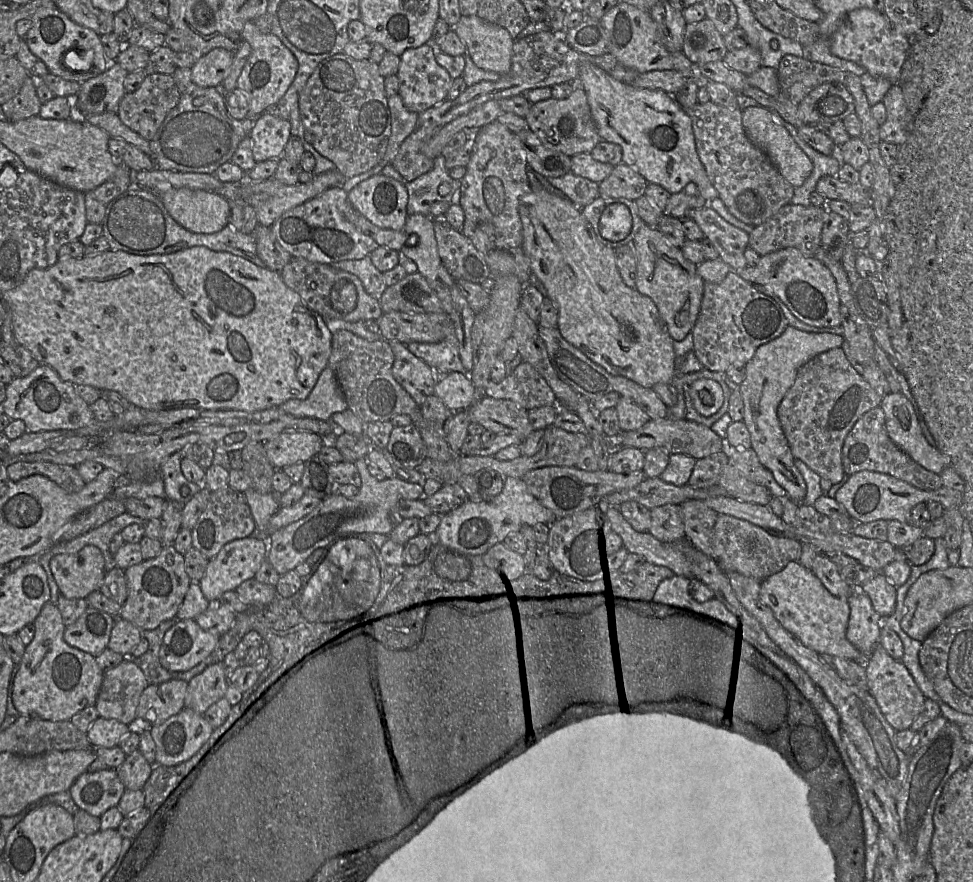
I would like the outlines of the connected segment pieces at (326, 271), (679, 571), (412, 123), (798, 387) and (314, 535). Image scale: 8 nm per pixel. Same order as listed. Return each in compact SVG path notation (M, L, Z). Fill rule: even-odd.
M292 257L280 271L284 283L297 292L303 302L325 318L346 322L378 320L383 312L380 302L369 295L360 279L328 264L313 263L301 257Z
M603 506L608 523L621 537L627 553L642 555L646 562L665 566L675 575L692 578L691 564L682 551L682 543L662 542L649 532L638 532L618 507Z
M399 94L388 97L388 106L391 112L391 135L385 155L377 166L360 174L360 182L374 175L381 174L382 169L391 164L402 142L417 127L418 113L408 110Z
M841 347L820 353L806 362L798 371L795 382L777 408L777 416L795 459L802 460L821 478L837 484L845 476L842 448L847 434L867 411L880 406L883 396L860 375L848 361Z
M366 458L354 463L361 477L361 486L357 495L345 497L333 493L325 498L311 513L284 528L271 532L268 537L267 560L274 569L283 575L294 570L318 548L328 548L338 539L348 535L380 533L389 535L394 528L391 512L400 500L417 500L424 497L423 486L410 483L394 476L377 480L367 468Z

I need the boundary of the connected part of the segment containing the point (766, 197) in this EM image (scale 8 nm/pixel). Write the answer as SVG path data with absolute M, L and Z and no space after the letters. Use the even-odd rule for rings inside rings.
M711 101L683 109L692 121L696 151L712 185L727 210L739 221L759 226L786 204L791 203L795 188L781 175L768 156L746 136L742 125L742 110L729 109Z

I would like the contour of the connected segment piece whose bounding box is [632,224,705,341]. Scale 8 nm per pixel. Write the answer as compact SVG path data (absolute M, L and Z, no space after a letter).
M641 226L632 244L637 259L636 290L655 303L672 339L683 340L694 328L703 297L705 282L696 271L697 265L684 257L681 248L670 244L657 227Z

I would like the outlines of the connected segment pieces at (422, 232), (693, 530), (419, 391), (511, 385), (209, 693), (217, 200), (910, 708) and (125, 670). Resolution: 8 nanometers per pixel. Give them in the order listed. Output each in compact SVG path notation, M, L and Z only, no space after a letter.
M422 214L408 215L403 231L406 235L417 235L418 244L416 246L404 245L402 254L412 260L418 267L418 272L425 277L430 287L434 290L442 303L443 310L450 317L456 337L459 342L460 359L464 368L470 373L473 369L473 346L472 328L475 321L475 313L469 306L466 298L460 292L456 281L444 267L438 254L437 242L433 229L434 218Z
M698 499L686 500L680 506L685 538L695 548L714 558L712 533L718 513Z
M398 340L389 341L395 361L392 375L421 407L434 394L437 374L424 360L415 356Z
M527 362L520 363L501 382L490 380L485 395L511 400L530 411L543 406L556 406L557 398L546 380Z
M223 661L206 667L189 682L184 698L184 707L203 713L225 696L229 684Z
M171 188L157 195L169 215L190 232L212 234L229 223L230 201L215 192Z
M876 645L864 663L868 690L875 698L886 721L895 731L909 729L923 709L925 696L900 660L892 658L881 645Z
M125 657L119 665L104 671L95 703L100 717L126 725L135 720L141 693L149 685L143 671L131 657Z

